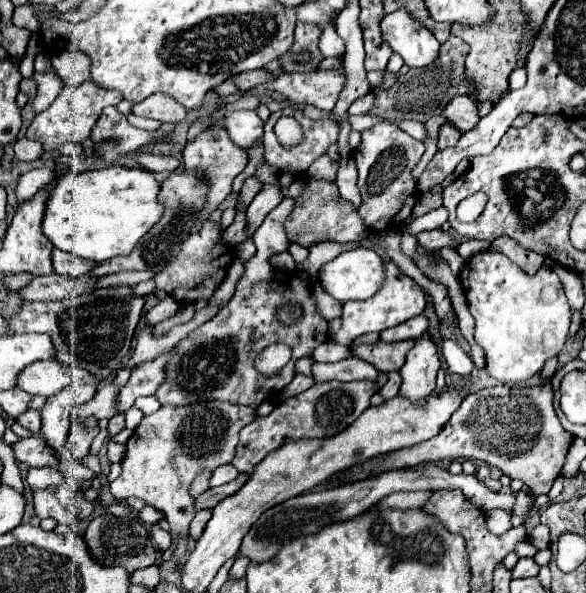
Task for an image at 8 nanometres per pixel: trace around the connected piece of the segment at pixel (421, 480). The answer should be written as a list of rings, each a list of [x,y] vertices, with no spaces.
[[[427,464],[423,470],[389,470],[389,472],[381,472],[381,474],[375,474],[371,478],[359,480],[359,482],[349,482],[349,484],[335,486],[335,488],[321,490],[321,492],[299,494],[295,498],[289,498],[289,500],[273,506],[271,510],[263,512],[261,518],[245,534],[243,544],[241,544],[239,552],[235,554],[235,558],[247,556],[251,562],[267,562],[281,550],[283,544],[287,544],[287,542],[291,542],[299,536],[317,534],[325,526],[353,520],[355,516],[367,512],[373,504],[377,504],[381,498],[385,498],[393,492],[399,492],[399,490],[441,490],[441,488],[459,488],[459,490],[463,490],[467,500],[471,504],[479,506],[479,510],[501,508],[501,510],[511,514],[513,506],[515,506],[515,496],[513,494],[491,492],[483,482],[477,480],[477,476],[467,476],[467,474],[453,476],[445,468],[439,468],[435,464]]]

